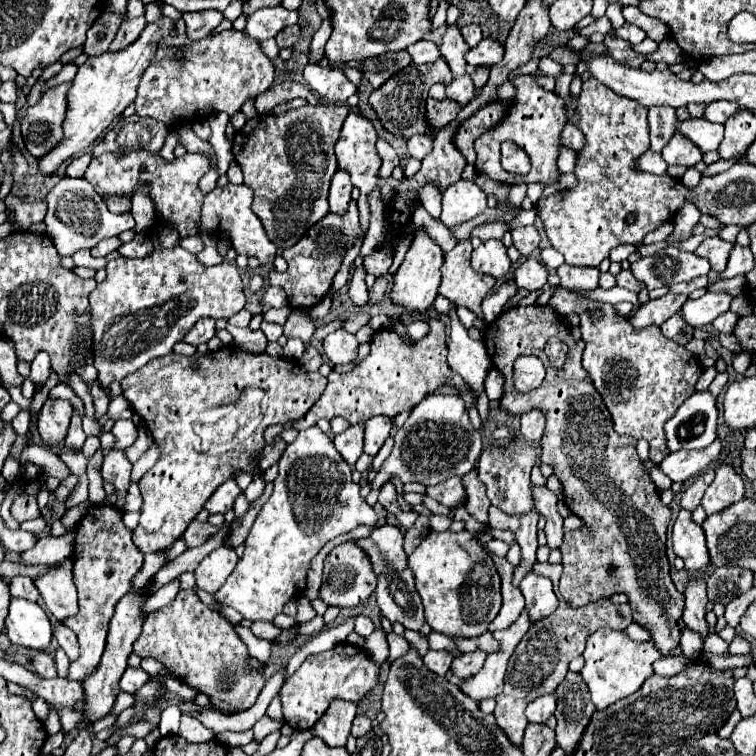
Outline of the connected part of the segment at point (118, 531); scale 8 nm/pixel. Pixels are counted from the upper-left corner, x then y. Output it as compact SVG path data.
M113 505L89 507L77 531L79 533L73 551L73 575L79 591L79 613L65 619L63 623L75 631L81 645L79 659L71 663L69 679L87 681L95 673L95 667L99 667L99 661L103 657L107 625L113 617L113 607L129 591L133 575L143 565L143 553L139 553L139 549L135 547L131 531L123 523L123 515Z

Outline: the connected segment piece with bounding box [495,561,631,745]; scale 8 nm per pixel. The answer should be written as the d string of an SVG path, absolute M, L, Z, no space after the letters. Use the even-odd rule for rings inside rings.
M536 561L532 571L551 579L554 592L559 596L559 607L547 619L541 619L539 623L533 623L529 627L529 631L523 635L523 639L519 641L515 653L509 659L509 667L507 667L507 673L505 673L505 689L503 689L501 695L497 695L497 707L495 707L497 725L503 731L507 731L509 739L515 745L521 745L523 731L527 727L525 707L533 699L555 691L559 681L565 679L571 659L579 657L585 651L587 637L593 635L601 627L611 627L611 629L623 631L631 623L629 603L615 605L609 599L599 599L599 601L589 603L589 605L585 605L581 609L569 607L559 593L559 573L563 571L561 563L551 564Z

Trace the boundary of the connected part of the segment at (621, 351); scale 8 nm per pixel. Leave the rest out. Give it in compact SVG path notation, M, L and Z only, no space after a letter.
M559 287L559 291L549 299L549 305L561 315L579 313L579 329L585 341L583 367L589 371L595 389L613 417L613 429L619 435L649 441L651 461L661 463L669 453L663 427L667 419L675 415L679 405L695 393L695 383L703 373L699 359L683 345L667 339L659 327L635 331L627 323L627 317L615 313L613 305L581 299L575 291Z

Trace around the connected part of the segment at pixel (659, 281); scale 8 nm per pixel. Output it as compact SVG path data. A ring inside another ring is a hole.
M669 245L653 257L643 257L631 265L633 275L647 285L647 289L675 285L681 281L693 281L709 273L709 263L695 253L685 253L675 245Z

